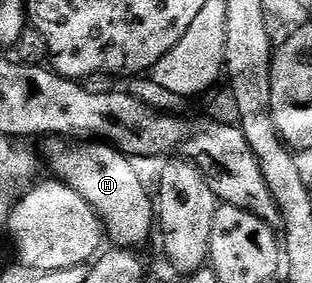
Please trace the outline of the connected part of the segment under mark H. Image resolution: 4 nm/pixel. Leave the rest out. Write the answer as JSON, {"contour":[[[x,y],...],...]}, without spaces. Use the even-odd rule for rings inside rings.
{"contour":[[[47,138],[42,141],[42,155],[51,163],[54,179],[62,180],[93,210],[103,221],[106,239],[114,247],[142,249],[142,244],[151,236],[156,227],[156,205],[149,189],[137,178],[132,157],[123,155],[118,148],[106,142],[76,142],[71,138]]]}

